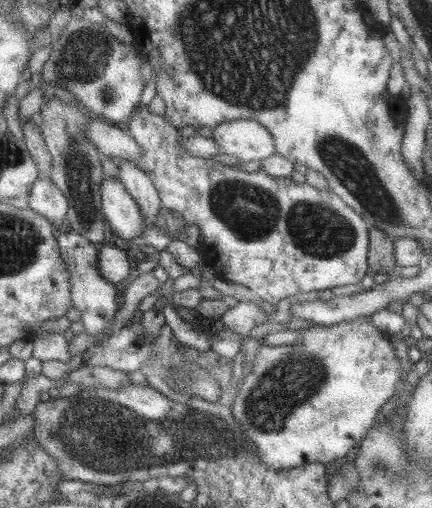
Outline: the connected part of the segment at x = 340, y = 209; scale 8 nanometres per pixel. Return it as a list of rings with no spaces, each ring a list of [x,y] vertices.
[[[144,105],[139,110],[134,112],[132,119],[129,121],[129,131],[137,140],[137,143],[142,147],[143,157],[137,162],[141,170],[147,171],[151,180],[159,190],[162,197],[162,205],[167,209],[179,212],[189,225],[197,225],[200,228],[202,235],[201,244],[198,246],[205,257],[205,264],[213,267],[216,277],[223,279],[225,282],[239,283],[247,286],[255,296],[260,297],[264,302],[267,302],[270,307],[275,307],[278,313],[279,305],[283,299],[293,297],[300,293],[309,291],[323,291],[323,289],[333,289],[333,287],[341,287],[341,285],[357,285],[361,283],[361,279],[366,273],[370,273],[370,225],[362,214],[357,213],[354,207],[351,207],[339,194],[333,190],[321,190],[317,186],[311,186],[304,182],[297,184],[291,177],[280,178],[273,177],[264,170],[259,170],[256,173],[249,173],[246,170],[241,171],[223,163],[217,163],[211,159],[203,159],[187,154],[182,150],[182,139],[179,135],[179,127],[173,125],[164,114],[155,114],[149,111],[148,105]]]

